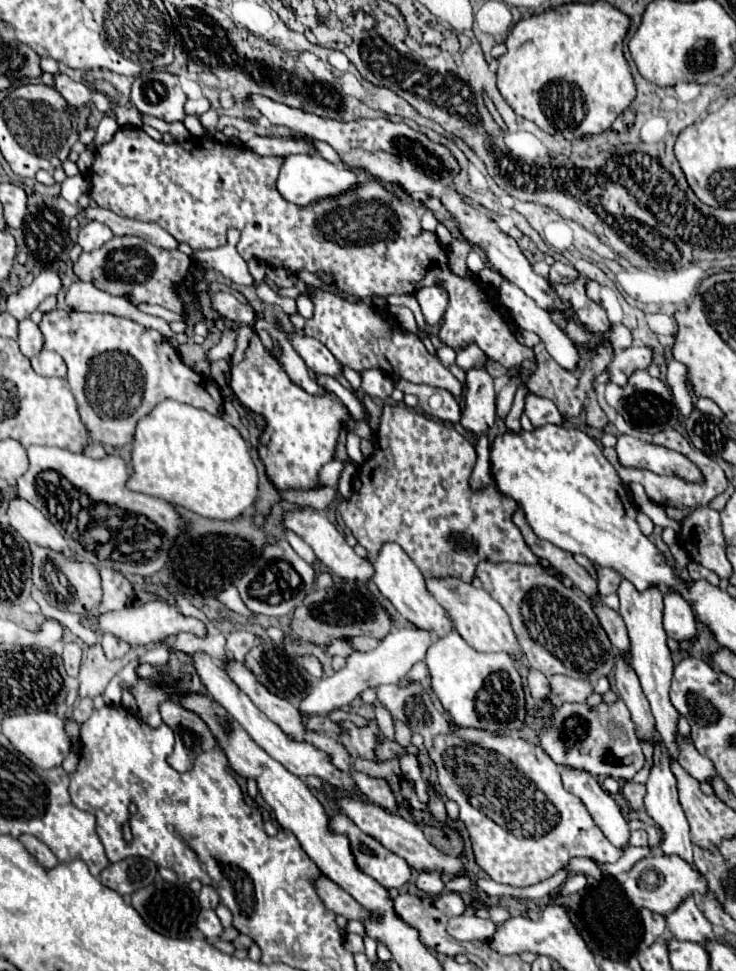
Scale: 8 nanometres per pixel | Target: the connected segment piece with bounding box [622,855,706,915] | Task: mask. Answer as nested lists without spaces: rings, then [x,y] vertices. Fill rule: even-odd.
[[[654,855],[654,857],[646,857],[646,859],[638,861],[638,863],[628,871],[628,879],[624,881],[622,889],[624,889],[626,897],[630,899],[630,903],[632,903],[634,907],[646,907],[646,909],[650,909],[650,911],[654,911],[654,913],[662,913],[662,915],[664,915],[664,913],[670,913],[672,909],[676,909],[676,905],[680,905],[680,901],[682,901],[684,897],[692,895],[694,891],[698,891],[698,893],[702,893],[702,895],[706,893],[704,877],[700,877],[700,873],[696,873],[694,865],[690,865],[690,863],[686,863],[686,861],[680,861],[680,857],[664,857],[664,855]],[[652,869],[660,871],[662,877],[664,877],[664,881],[662,881],[662,885],[658,885],[656,889],[648,891],[648,889],[642,889],[642,887],[638,885],[638,879],[640,879],[640,875],[642,875],[644,871],[652,871]]]

